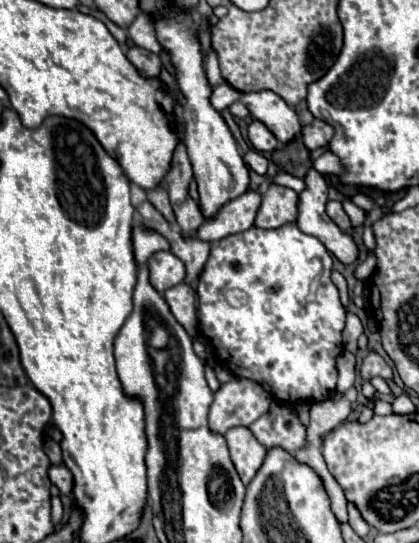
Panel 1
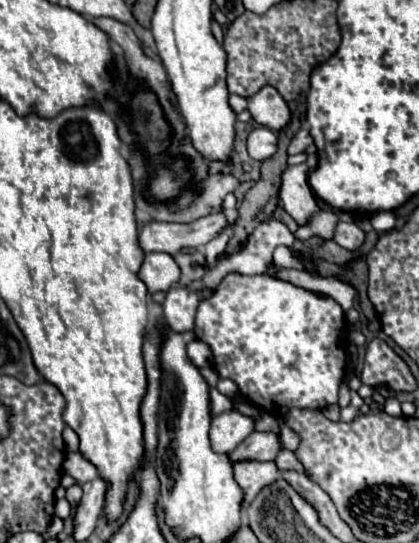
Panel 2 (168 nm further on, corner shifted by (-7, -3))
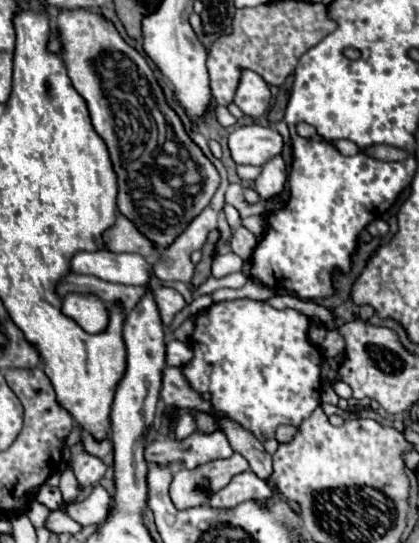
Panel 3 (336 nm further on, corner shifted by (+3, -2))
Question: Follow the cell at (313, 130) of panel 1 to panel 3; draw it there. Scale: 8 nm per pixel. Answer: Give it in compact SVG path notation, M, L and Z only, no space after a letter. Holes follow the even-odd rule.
M237 127L229 135L229 149L237 165L263 165L265 161L281 155L283 137L273 127Z

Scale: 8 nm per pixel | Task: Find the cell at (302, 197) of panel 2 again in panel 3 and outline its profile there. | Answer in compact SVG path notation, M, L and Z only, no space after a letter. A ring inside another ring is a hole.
M275 157L263 165L261 175L255 179L255 187L261 199L269 201L285 191L287 183L287 167L283 157Z

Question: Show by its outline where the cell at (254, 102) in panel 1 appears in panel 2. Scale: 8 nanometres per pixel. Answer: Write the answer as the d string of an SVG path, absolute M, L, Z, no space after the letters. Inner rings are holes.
M263 86L249 98L249 112L259 124L271 130L281 130L291 120L287 102L273 86Z

